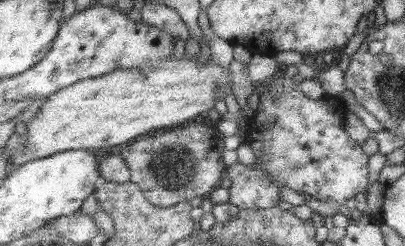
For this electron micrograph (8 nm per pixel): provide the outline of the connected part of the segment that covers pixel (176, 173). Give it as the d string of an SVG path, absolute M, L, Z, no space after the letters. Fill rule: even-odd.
M203 123L167 130L165 134L131 142L120 155L131 167L132 181L140 184L155 207L170 208L197 197L209 197L222 184L227 167L223 160L223 135Z

